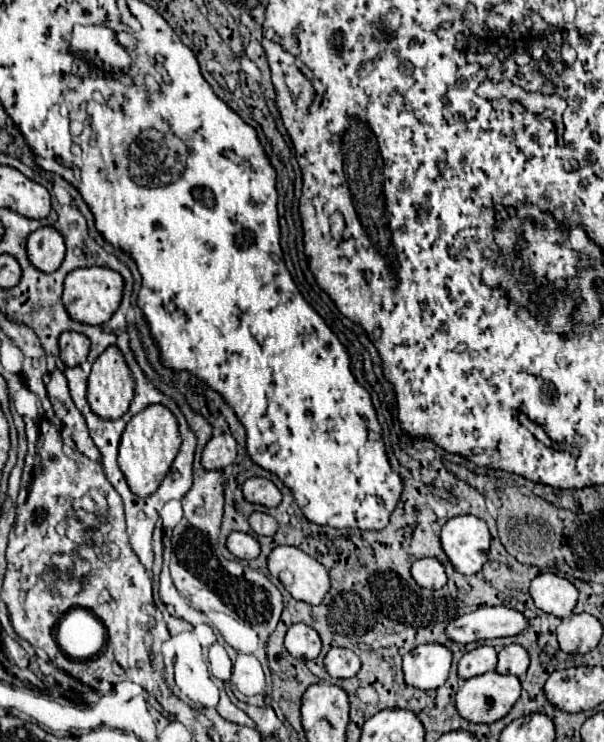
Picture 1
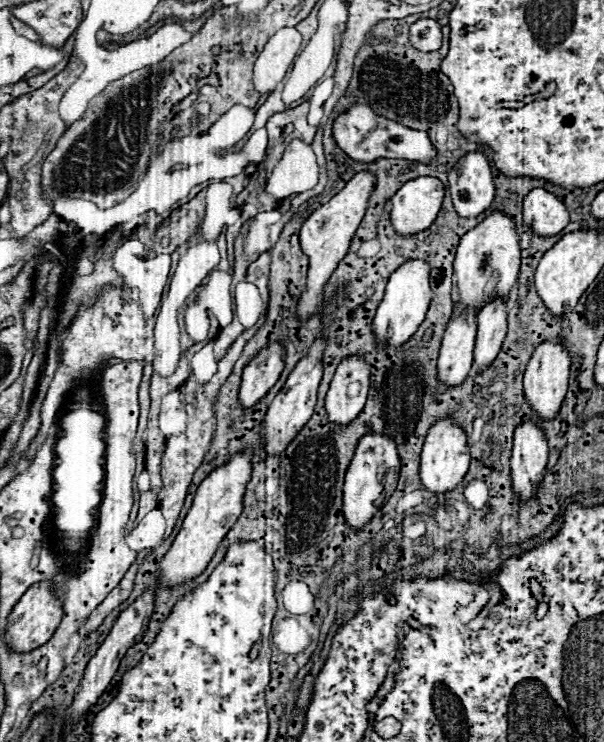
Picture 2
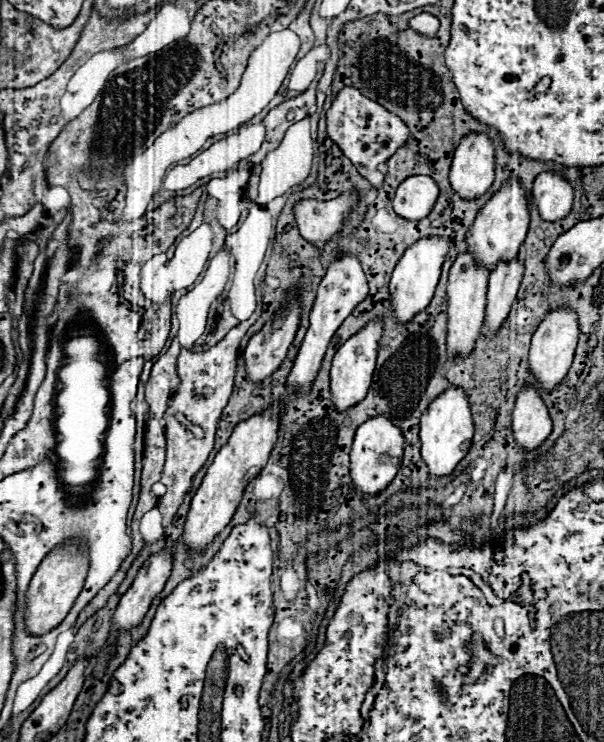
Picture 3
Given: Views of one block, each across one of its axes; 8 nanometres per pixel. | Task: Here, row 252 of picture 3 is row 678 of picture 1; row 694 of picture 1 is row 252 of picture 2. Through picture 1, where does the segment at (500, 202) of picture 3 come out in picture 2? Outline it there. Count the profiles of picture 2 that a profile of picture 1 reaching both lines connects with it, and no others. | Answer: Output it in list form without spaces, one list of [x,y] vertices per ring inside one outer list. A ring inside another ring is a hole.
[[[494,212],[474,230],[466,232],[458,244],[452,268],[452,302],[460,304],[462,312],[470,310],[478,314],[484,304],[496,298],[508,300],[520,272],[520,244],[514,220],[502,212]]]

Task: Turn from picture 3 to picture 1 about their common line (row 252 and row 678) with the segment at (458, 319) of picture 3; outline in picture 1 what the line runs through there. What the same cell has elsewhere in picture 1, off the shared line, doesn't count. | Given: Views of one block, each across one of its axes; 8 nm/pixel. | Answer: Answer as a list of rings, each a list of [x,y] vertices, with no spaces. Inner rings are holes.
[[[478,646],[462,656],[458,662],[458,676],[468,680],[496,668],[496,650],[492,646]]]

